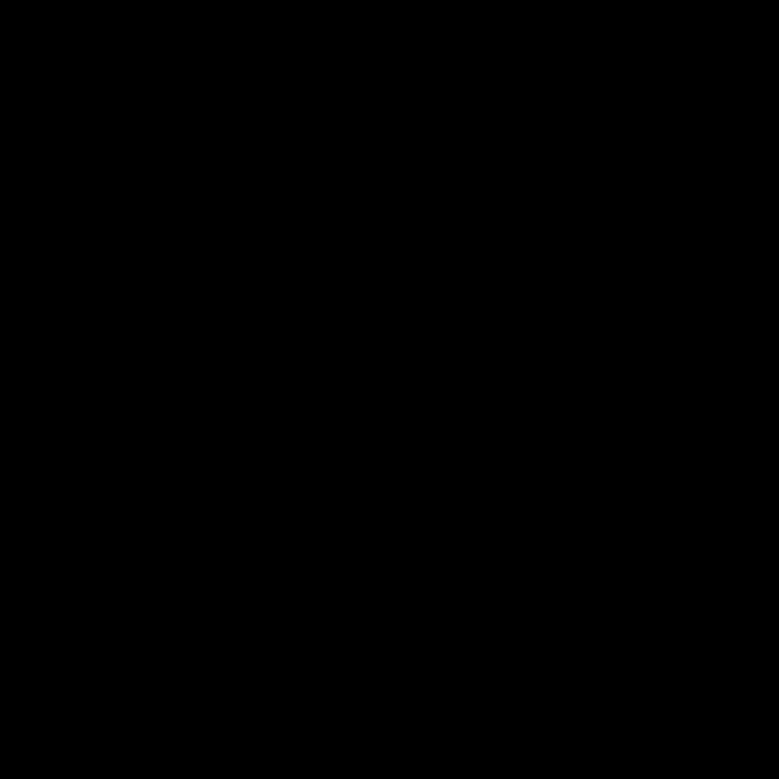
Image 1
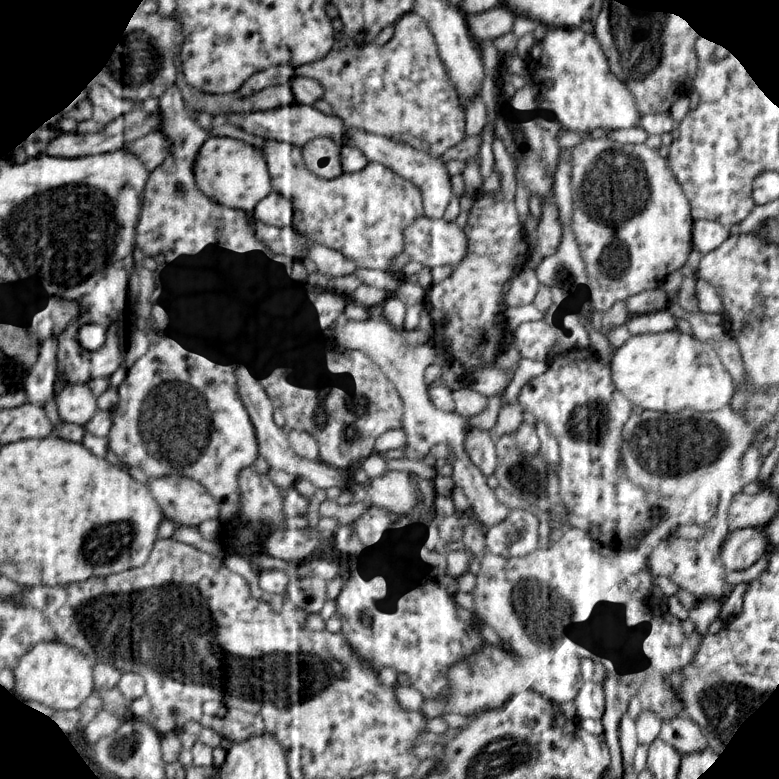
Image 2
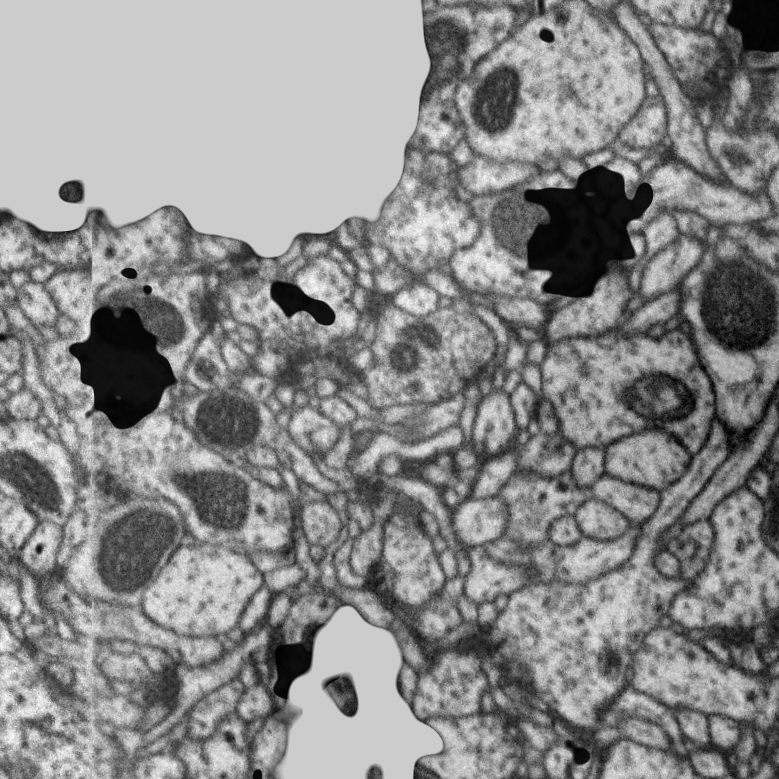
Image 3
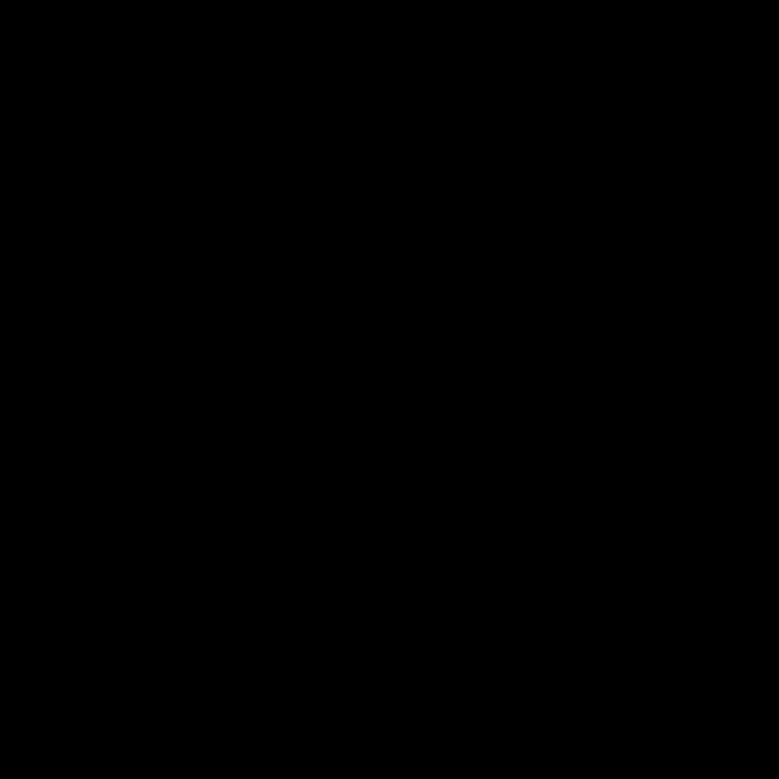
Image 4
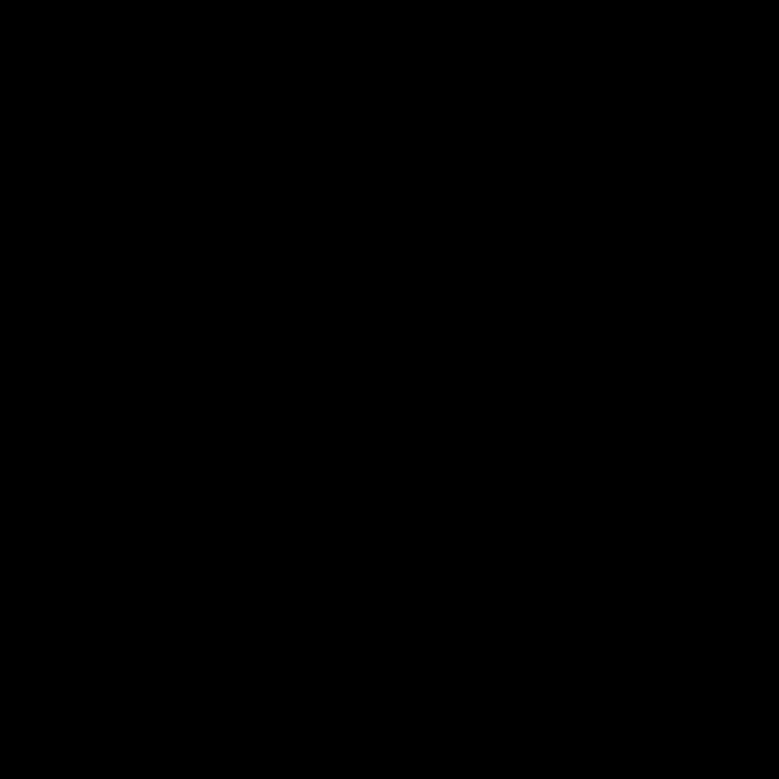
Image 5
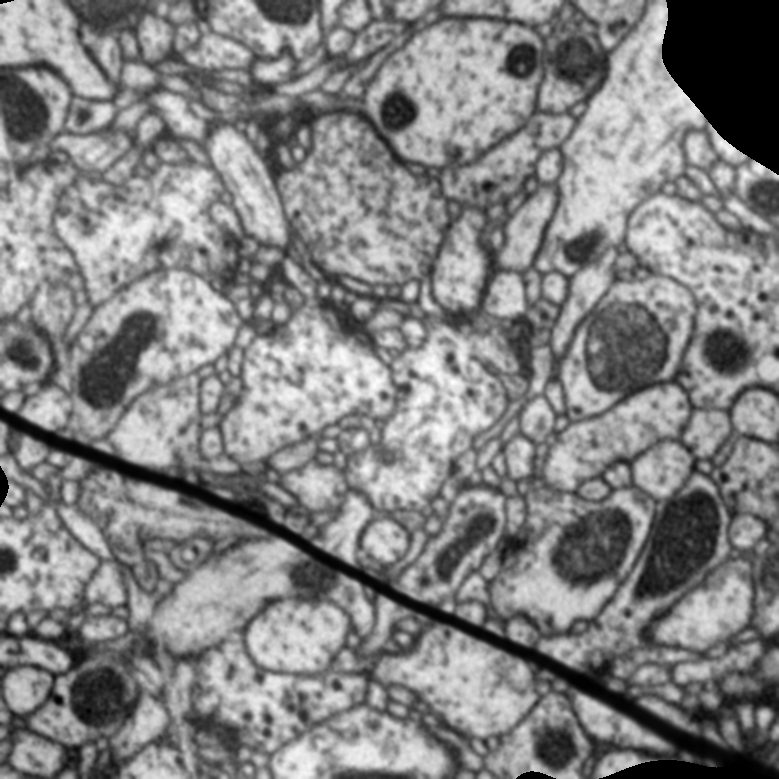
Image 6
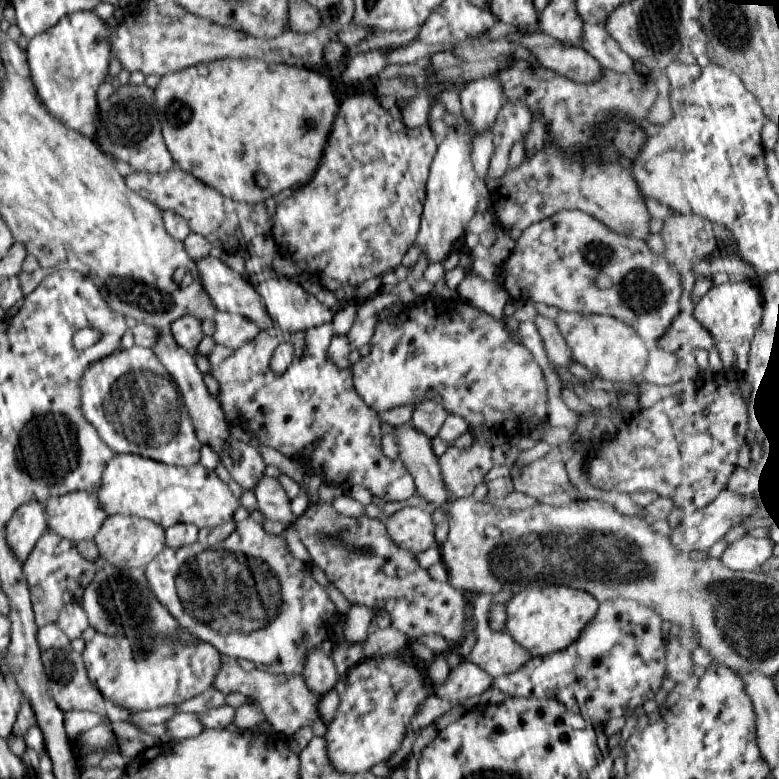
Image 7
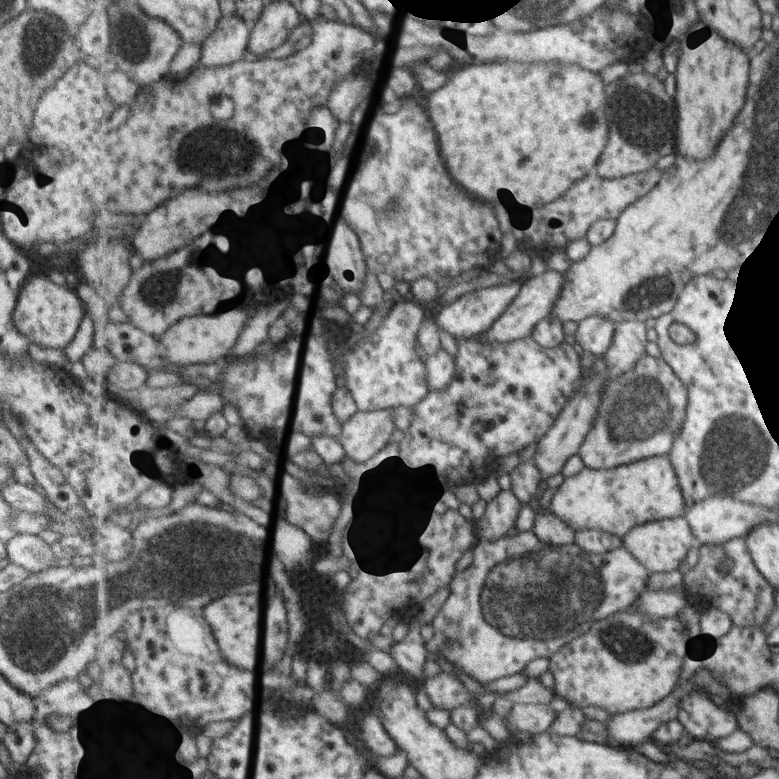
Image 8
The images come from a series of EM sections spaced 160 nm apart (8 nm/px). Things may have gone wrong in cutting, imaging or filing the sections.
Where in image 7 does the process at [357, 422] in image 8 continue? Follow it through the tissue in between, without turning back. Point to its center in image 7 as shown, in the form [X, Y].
[749, 622]

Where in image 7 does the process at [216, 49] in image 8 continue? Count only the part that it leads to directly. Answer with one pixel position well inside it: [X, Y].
[557, 21]

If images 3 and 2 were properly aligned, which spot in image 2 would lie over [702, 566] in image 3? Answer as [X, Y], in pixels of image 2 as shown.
[269, 51]

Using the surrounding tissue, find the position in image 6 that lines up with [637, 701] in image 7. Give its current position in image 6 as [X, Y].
[237, 748]

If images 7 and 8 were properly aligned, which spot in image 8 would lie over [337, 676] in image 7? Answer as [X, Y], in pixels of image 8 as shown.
[429, 674]

